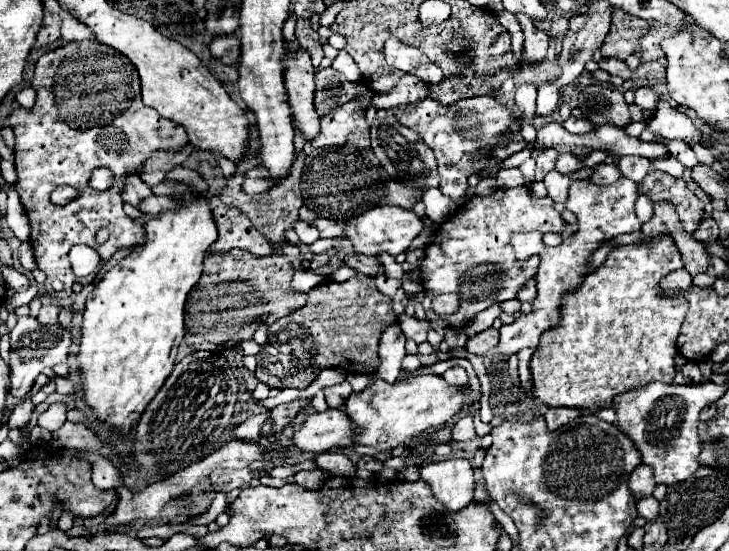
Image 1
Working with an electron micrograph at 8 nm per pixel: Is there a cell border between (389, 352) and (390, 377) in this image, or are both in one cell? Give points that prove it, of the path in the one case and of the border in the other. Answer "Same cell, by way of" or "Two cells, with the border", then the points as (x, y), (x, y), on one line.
Same cell, by way of (391, 365)

